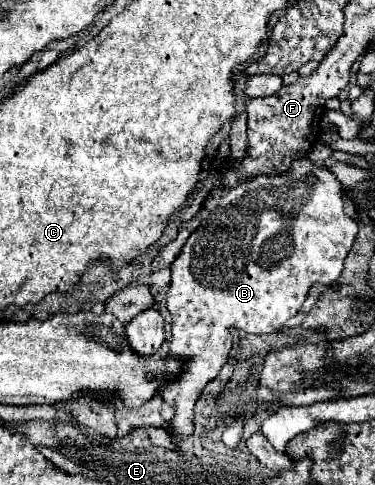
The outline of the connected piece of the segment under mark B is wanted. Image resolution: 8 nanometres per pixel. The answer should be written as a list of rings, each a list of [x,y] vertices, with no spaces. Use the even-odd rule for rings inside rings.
[[[309,158],[297,159],[292,163],[290,171],[286,175],[258,175],[258,177],[252,177],[250,181],[230,189],[230,191],[224,191],[222,197],[220,197],[220,203],[216,209],[212,209],[208,213],[208,217],[202,221],[202,225],[188,237],[186,241],[186,247],[182,247],[180,255],[176,257],[176,261],[172,263],[172,281],[170,281],[170,287],[168,287],[168,293],[166,293],[166,305],[170,309],[170,315],[172,315],[172,339],[170,339],[170,351],[168,355],[170,357],[184,357],[186,359],[186,367],[182,371],[182,375],[164,387],[162,391],[162,399],[174,407],[174,417],[170,419],[170,433],[172,433],[172,443],[176,445],[176,451],[180,451],[180,441],[190,437],[194,433],[194,405],[196,405],[196,399],[200,397],[200,393],[204,391],[204,387],[220,373],[222,365],[228,361],[228,353],[230,353],[230,347],[232,347],[232,329],[244,329],[246,333],[256,333],[256,335],[262,335],[262,333],[276,333],[284,327],[284,323],[292,317],[298,315],[300,307],[304,305],[306,297],[308,297],[308,291],[314,283],[324,283],[324,285],[330,285],[332,281],[338,279],[340,271],[342,271],[342,261],[344,257],[348,255],[350,247],[352,247],[352,241],[358,233],[358,225],[354,219],[350,219],[344,209],[342,209],[342,183],[337,179],[336,175],[332,171],[328,171],[326,167],[318,167]]]

